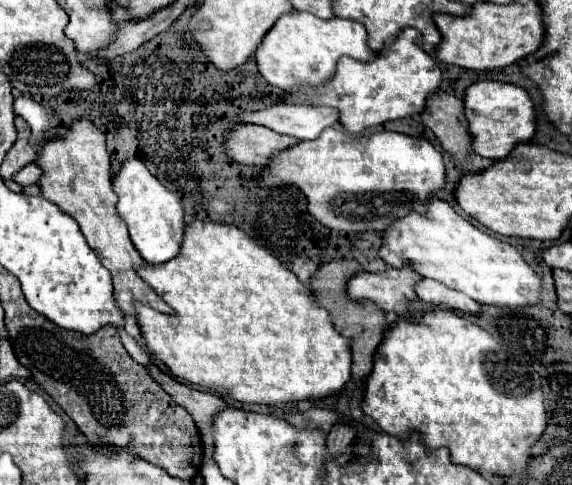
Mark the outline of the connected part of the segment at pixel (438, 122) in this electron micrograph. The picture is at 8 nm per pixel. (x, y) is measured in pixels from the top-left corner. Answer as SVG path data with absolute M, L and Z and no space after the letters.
M437 90L427 98L425 110L421 112L421 122L437 136L441 146L463 162L471 150L469 128L463 116L463 102L445 90Z

